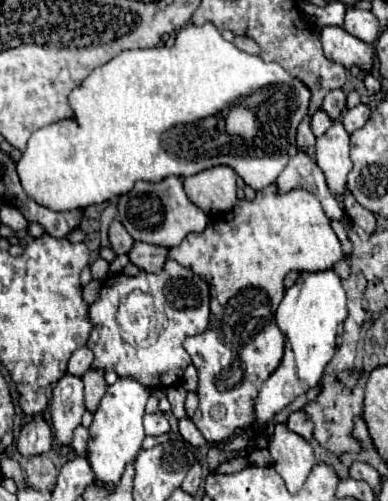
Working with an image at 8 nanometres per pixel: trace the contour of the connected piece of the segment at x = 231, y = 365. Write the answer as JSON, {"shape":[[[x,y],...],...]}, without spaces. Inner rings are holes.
{"shape":[[[276,183],[258,191],[252,201],[238,199],[228,213],[212,215],[202,233],[190,233],[178,247],[168,251],[168,259],[192,269],[210,285],[210,327],[204,333],[192,335],[184,341],[184,349],[192,357],[192,365],[200,377],[196,391],[200,405],[192,421],[208,443],[222,443],[252,423],[254,393],[258,393],[262,381],[266,381],[266,377],[270,377],[282,361],[284,333],[276,325],[274,313],[280,305],[280,297],[284,297],[286,273],[326,271],[342,257],[340,241],[334,235],[320,201],[306,189],[280,193]]]}

